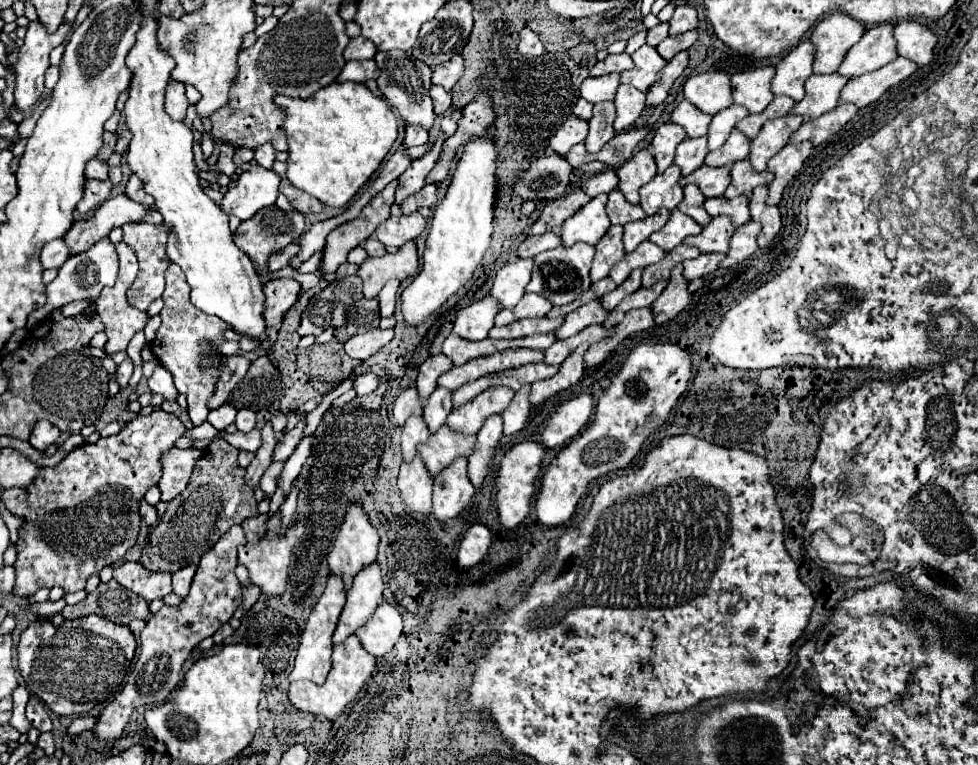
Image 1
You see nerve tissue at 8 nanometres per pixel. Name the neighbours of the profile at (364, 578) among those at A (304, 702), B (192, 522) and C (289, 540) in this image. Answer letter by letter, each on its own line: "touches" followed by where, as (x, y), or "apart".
A: touches (344, 638)
B: apart
C: apart

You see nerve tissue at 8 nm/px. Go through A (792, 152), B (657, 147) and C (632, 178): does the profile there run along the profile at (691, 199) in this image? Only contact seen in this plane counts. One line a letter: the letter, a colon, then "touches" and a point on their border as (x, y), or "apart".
A: apart
B: apart
C: apart

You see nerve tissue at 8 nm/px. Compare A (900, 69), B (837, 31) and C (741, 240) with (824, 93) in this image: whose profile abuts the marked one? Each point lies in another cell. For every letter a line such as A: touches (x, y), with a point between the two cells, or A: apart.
A: touches (841, 91)
B: touches (825, 73)
C: apart

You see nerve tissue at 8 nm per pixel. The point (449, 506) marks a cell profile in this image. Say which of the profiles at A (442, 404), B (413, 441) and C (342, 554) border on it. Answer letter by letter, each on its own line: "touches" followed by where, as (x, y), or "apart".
A: apart
B: apart
C: apart

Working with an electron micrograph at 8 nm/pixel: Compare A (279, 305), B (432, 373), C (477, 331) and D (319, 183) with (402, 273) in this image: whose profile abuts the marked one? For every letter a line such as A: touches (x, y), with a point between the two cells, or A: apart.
A: apart
B: apart
C: apart
D: apart

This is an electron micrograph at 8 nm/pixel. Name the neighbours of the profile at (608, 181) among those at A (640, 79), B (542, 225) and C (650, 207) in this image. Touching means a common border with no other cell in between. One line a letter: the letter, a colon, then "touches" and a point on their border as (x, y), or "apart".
A: apart
B: touches (583, 191)
C: apart

